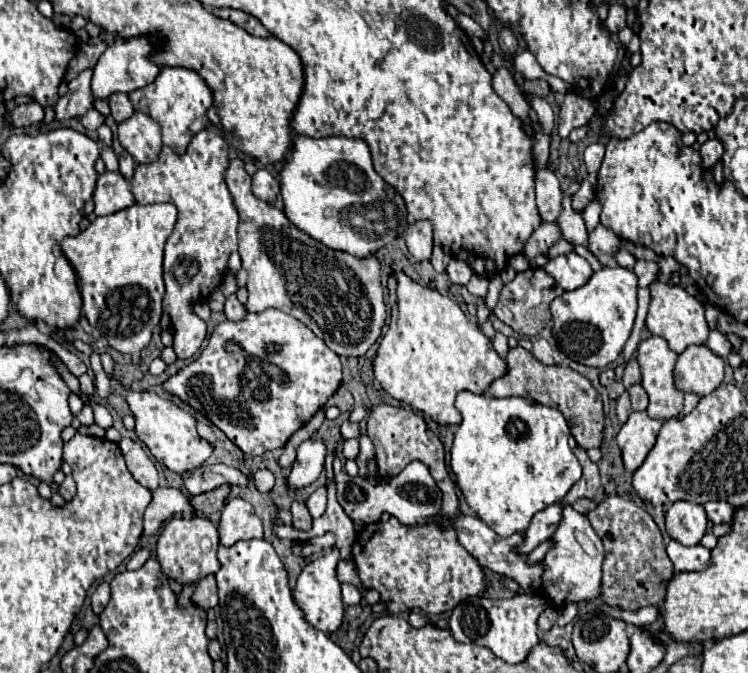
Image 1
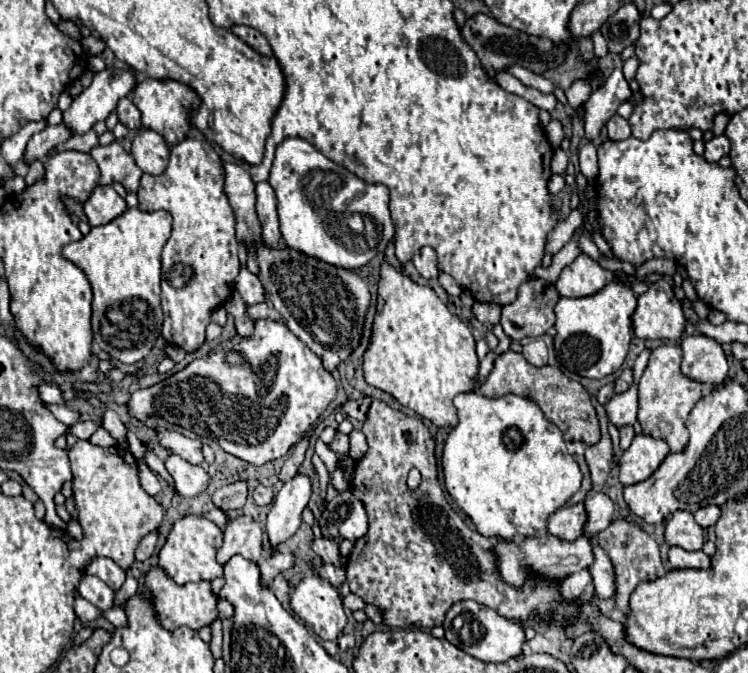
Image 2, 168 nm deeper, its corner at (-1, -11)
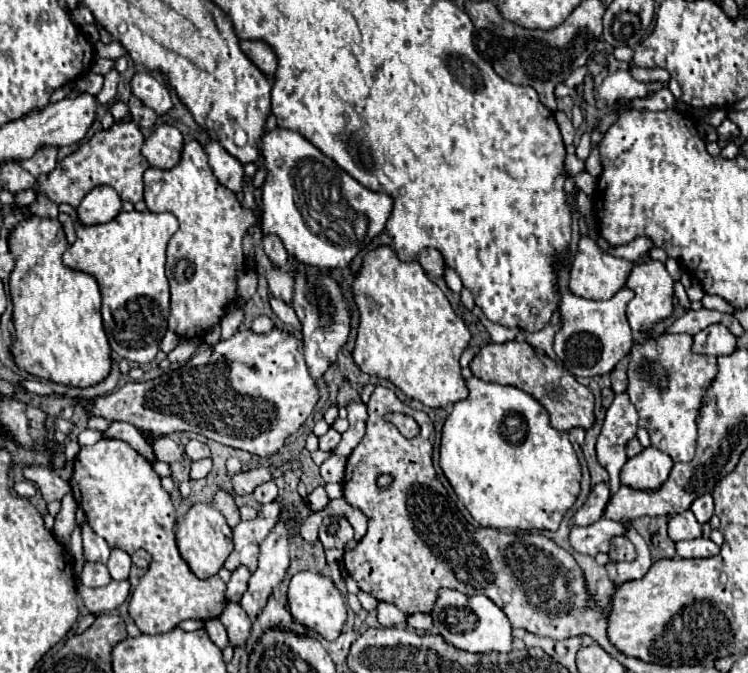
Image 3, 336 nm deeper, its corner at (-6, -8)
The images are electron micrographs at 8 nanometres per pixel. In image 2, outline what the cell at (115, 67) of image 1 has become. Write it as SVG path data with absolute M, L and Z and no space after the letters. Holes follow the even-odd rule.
M104 68L94 74L92 84L72 100L64 112L64 122L74 134L88 132L96 122L106 120L116 110L118 100L126 98L136 88L136 76L122 68Z

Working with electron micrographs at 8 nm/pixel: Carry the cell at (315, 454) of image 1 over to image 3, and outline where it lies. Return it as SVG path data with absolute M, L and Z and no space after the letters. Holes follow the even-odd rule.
M281 515L275 529L263 541L259 567L249 579L247 595L243 595L241 599L241 607L247 611L251 619L261 615L263 607L267 605L267 599L279 587L279 583L283 581L289 569L289 541L287 541L285 523L287 517Z

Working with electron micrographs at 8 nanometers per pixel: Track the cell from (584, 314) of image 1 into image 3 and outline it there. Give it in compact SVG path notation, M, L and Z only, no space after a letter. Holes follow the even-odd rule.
M565 275L559 281L559 291L561 291L561 301L559 301L561 329L557 331L553 343L557 357L575 377L595 377L611 373L633 345L633 335L625 317L625 309L635 293L623 287L611 299L605 301L583 299L567 289Z

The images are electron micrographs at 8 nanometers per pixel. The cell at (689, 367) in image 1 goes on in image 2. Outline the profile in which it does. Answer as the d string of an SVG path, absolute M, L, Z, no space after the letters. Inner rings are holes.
M684 336L682 340L682 374L700 384L722 384L728 376L728 362L722 346L704 336Z

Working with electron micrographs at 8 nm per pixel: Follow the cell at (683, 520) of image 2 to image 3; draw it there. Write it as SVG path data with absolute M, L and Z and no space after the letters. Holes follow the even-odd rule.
M691 511L677 513L669 519L669 537L677 543L683 539L697 539L701 537L701 525L693 517Z

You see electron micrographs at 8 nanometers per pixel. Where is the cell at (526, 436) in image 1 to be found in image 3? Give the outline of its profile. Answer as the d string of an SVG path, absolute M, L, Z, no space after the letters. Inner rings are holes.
M471 377L467 379L467 389L469 397L457 401L443 423L439 447L439 467L451 483L455 495L467 507L471 517L483 527L509 531L557 531L563 515L571 509L579 495L581 481L581 465L577 461L573 445L567 439L567 433L553 429L549 425L547 409L529 393L517 387Z

